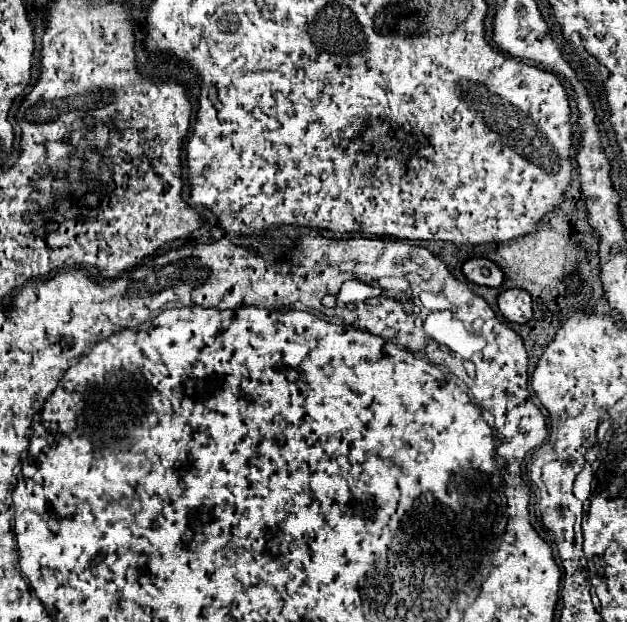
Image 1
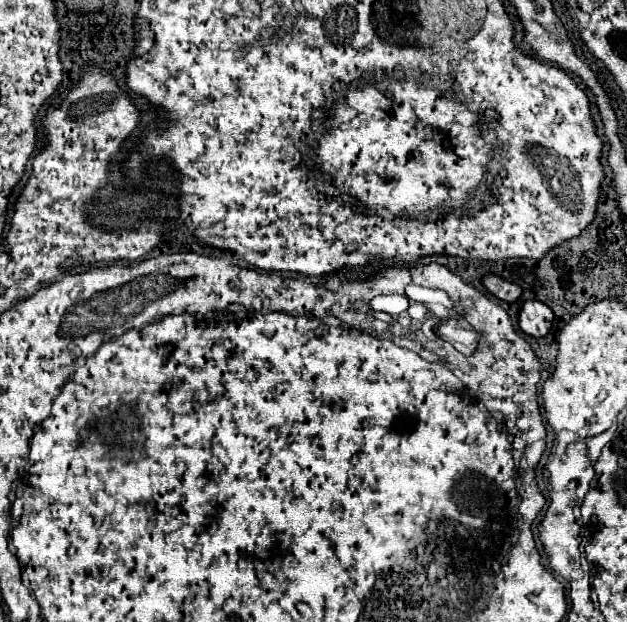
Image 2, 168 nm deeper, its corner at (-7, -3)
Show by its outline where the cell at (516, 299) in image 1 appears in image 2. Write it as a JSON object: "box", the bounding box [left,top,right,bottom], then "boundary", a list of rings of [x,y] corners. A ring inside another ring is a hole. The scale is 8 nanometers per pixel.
{"box":[520,300,554,338],"boundary":[[[528,300],[524,302],[522,310],[520,310],[520,328],[534,338],[542,338],[552,330],[552,322],[554,322],[554,312],[538,302],[538,300]]]}

